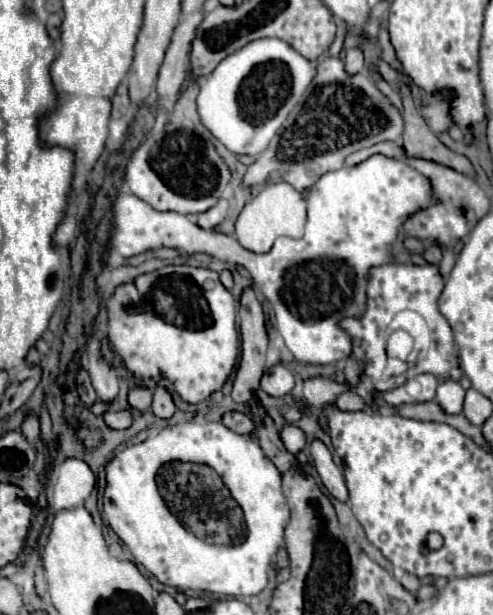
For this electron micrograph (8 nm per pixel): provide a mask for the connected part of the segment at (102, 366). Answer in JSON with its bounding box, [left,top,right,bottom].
[88,339,118,403]

